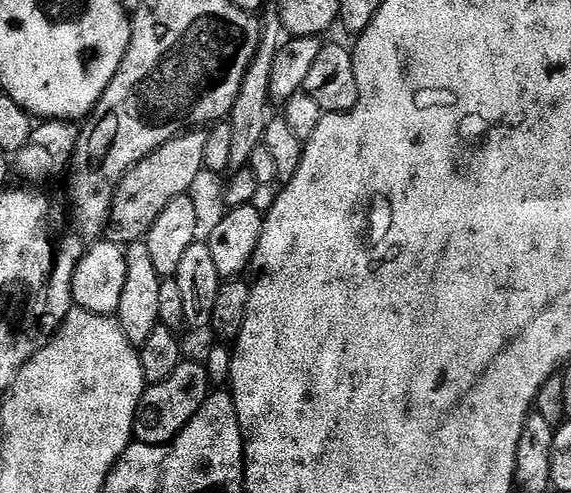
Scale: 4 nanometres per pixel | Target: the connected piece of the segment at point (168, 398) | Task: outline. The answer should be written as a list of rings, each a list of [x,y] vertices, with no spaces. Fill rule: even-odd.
[[[185,361],[177,365],[176,371],[168,379],[152,383],[144,390],[135,414],[134,438],[150,447],[163,447],[171,443],[185,429],[185,425],[193,421],[197,409],[205,405],[211,390],[212,385],[202,362]]]

